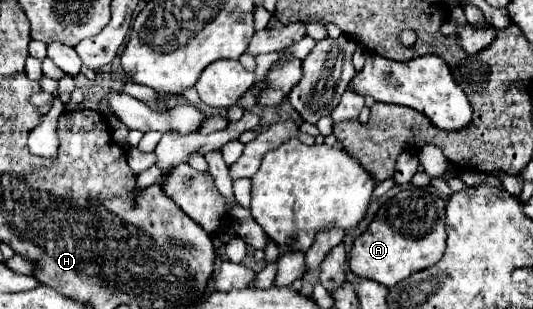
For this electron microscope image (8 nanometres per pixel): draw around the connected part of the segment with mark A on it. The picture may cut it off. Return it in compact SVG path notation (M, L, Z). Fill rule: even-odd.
M401 190L379 208L369 228L355 238L349 268L359 278L369 278L391 288L407 280L413 272L439 262L447 248L445 240L445 200L435 198L427 190Z

